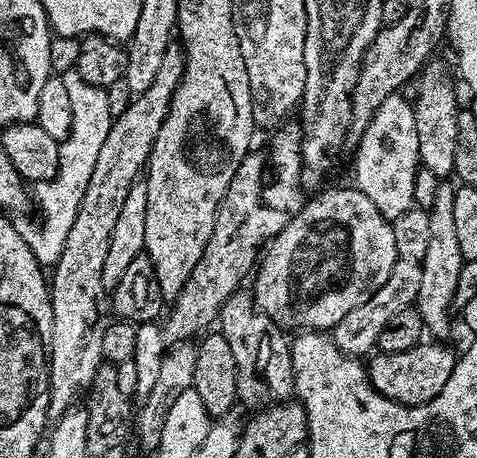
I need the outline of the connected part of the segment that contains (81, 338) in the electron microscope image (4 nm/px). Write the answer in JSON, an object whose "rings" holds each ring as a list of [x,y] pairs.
{"rings":[[[172,42],[164,52],[164,60],[159,67],[155,81],[148,90],[135,95],[130,101],[131,104],[123,110],[122,113],[117,113],[116,119],[111,123],[108,130],[108,138],[104,138],[104,142],[100,145],[100,154],[96,157],[96,166],[92,169],[92,178],[88,178],[88,190],[84,190],[84,198],[80,198],[80,210],[76,210],[76,222],[72,222],[72,230],[68,230],[68,238],[64,242],[64,250],[60,254],[60,258],[52,265],[52,275],[49,277],[50,285],[50,301],[52,302],[52,338],[50,339],[50,416],[58,418],[63,413],[71,411],[75,407],[74,399],[78,395],[81,397],[83,393],[89,389],[92,378],[96,378],[96,370],[104,362],[102,359],[102,351],[100,346],[104,342],[104,330],[108,323],[108,290],[104,286],[104,258],[108,258],[108,246],[112,243],[112,230],[116,226],[116,218],[120,214],[120,210],[124,206],[124,198],[128,198],[128,190],[132,190],[132,186],[139,183],[140,177],[145,173],[147,164],[150,163],[150,155],[152,154],[152,146],[156,142],[156,134],[160,134],[160,126],[164,122],[164,118],[170,109],[170,103],[174,97],[174,92],[178,89],[180,78],[184,74],[184,66],[186,65],[186,53],[182,51],[181,43]]]}

